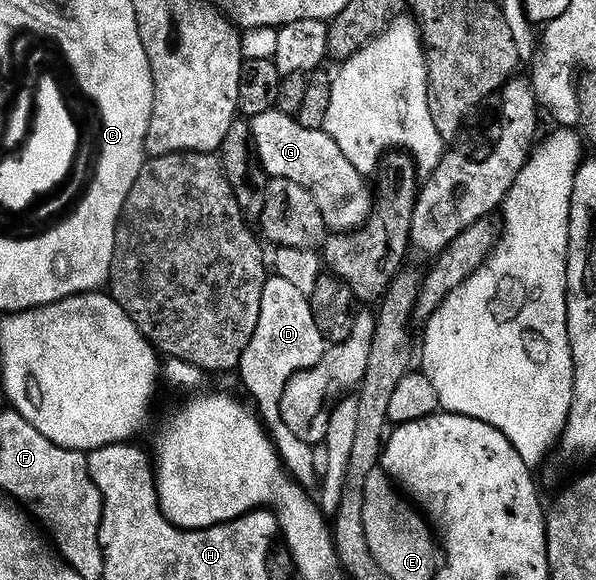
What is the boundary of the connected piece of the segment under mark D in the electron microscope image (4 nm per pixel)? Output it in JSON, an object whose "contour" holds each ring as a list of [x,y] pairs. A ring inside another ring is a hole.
{"contour":[[[277,275],[267,276],[264,295],[260,299],[260,319],[256,323],[256,335],[252,335],[252,343],[248,343],[244,351],[240,374],[242,373],[247,391],[258,404],[257,416],[264,422],[272,438],[273,448],[281,464],[287,474],[303,487],[310,487],[313,481],[315,484],[319,476],[313,458],[316,449],[315,446],[304,443],[304,439],[300,439],[288,428],[288,423],[284,423],[284,415],[280,415],[280,399],[284,387],[294,378],[294,374],[299,369],[316,367],[327,348],[326,337],[320,335],[320,327],[316,327],[309,296],[292,287],[288,279]]]}

